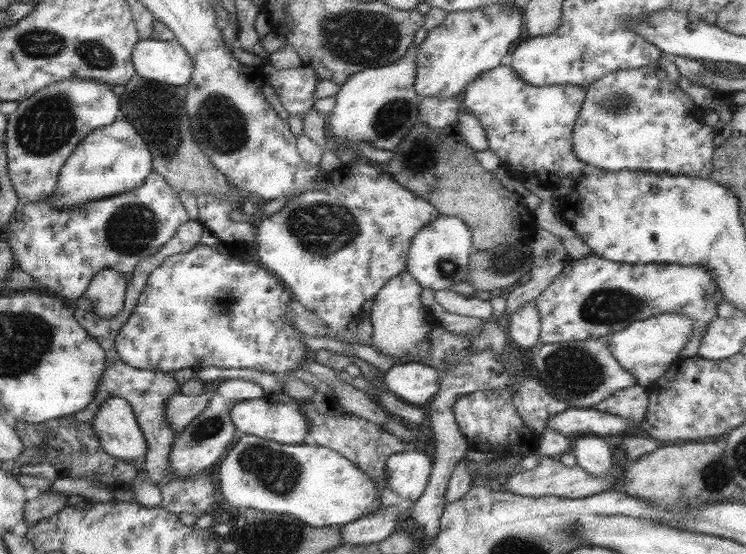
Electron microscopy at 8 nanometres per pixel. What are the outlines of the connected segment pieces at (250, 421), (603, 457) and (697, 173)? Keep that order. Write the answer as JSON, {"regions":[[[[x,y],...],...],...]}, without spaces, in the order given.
{"regions":[[[[265,394],[263,398],[257,398],[257,400],[237,402],[231,408],[229,416],[233,426],[245,436],[273,440],[283,446],[299,446],[309,436],[309,422],[307,422],[307,416],[303,414],[303,408],[299,406],[299,402],[287,398],[285,394]]],[[[575,436],[571,454],[577,460],[577,466],[589,476],[605,476],[613,468],[613,454],[603,438],[595,436]]],[[[643,66],[643,68],[637,68],[637,70],[615,70],[613,74],[605,74],[601,76],[599,80],[595,80],[589,88],[585,88],[585,100],[581,104],[581,110],[579,110],[579,116],[573,124],[573,132],[571,132],[571,142],[573,142],[573,154],[583,162],[587,164],[587,168],[597,168],[597,170],[605,170],[605,172],[619,172],[619,170],[639,170],[639,172],[651,172],[651,174],[669,174],[669,176],[691,176],[693,180],[695,178],[703,178],[707,180],[709,172],[711,172],[711,160],[713,160],[713,138],[717,132],[713,132],[713,124],[711,126],[705,126],[701,124],[701,114],[705,114],[705,110],[701,110],[701,106],[695,106],[693,100],[683,92],[679,90],[679,86],[675,82],[661,82],[657,76],[657,70],[649,68],[649,66]]]]}

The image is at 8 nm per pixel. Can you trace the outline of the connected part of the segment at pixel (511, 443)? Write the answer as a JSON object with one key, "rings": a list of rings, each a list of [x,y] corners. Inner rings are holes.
{"rings":[[[511,388],[481,390],[481,392],[473,392],[473,394],[461,396],[453,404],[455,422],[457,422],[461,434],[465,436],[465,440],[467,440],[467,444],[471,448],[483,450],[483,452],[491,452],[491,454],[497,454],[497,456],[519,456],[519,458],[525,458],[525,456],[535,454],[535,450],[539,446],[539,438],[519,418],[511,396],[513,396]]]}

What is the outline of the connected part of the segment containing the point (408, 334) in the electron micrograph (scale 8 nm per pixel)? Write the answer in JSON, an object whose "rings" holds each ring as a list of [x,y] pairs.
{"rings":[[[407,272],[405,274],[401,274],[401,276],[395,276],[395,278],[391,278],[379,292],[377,292],[377,296],[373,298],[373,306],[371,306],[371,312],[367,314],[369,316],[369,324],[371,324],[371,328],[373,328],[373,342],[371,342],[371,346],[373,348],[377,348],[381,354],[385,354],[385,356],[389,356],[389,358],[397,358],[397,364],[401,364],[399,362],[399,358],[427,358],[429,356],[429,352],[431,352],[431,346],[427,344],[427,340],[425,340],[425,336],[429,336],[429,326],[423,326],[423,306],[421,306],[421,302],[419,302],[419,294],[421,294],[421,286],[419,286],[419,282],[415,282]]]}

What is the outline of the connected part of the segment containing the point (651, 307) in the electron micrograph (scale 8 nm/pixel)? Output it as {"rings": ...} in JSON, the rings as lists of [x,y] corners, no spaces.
{"rings":[[[589,254],[581,260],[569,260],[561,274],[533,300],[535,308],[539,312],[541,332],[539,332],[539,344],[555,344],[555,342],[581,342],[581,340],[607,340],[617,330],[623,330],[625,326],[647,320],[659,314],[677,312],[691,320],[691,336],[683,350],[679,352],[679,358],[693,358],[697,356],[697,348],[701,346],[701,338],[705,334],[705,326],[709,320],[717,316],[717,306],[723,302],[723,294],[717,288],[717,282],[713,274],[707,268],[701,266],[657,266],[657,264],[623,264],[623,262],[611,262],[599,256]]]}

